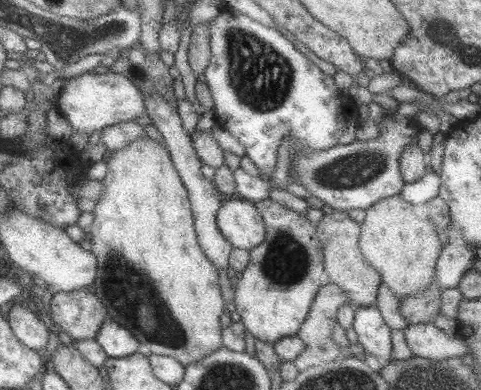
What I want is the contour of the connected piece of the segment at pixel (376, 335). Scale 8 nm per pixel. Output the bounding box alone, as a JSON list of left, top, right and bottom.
[353,306,392,363]

